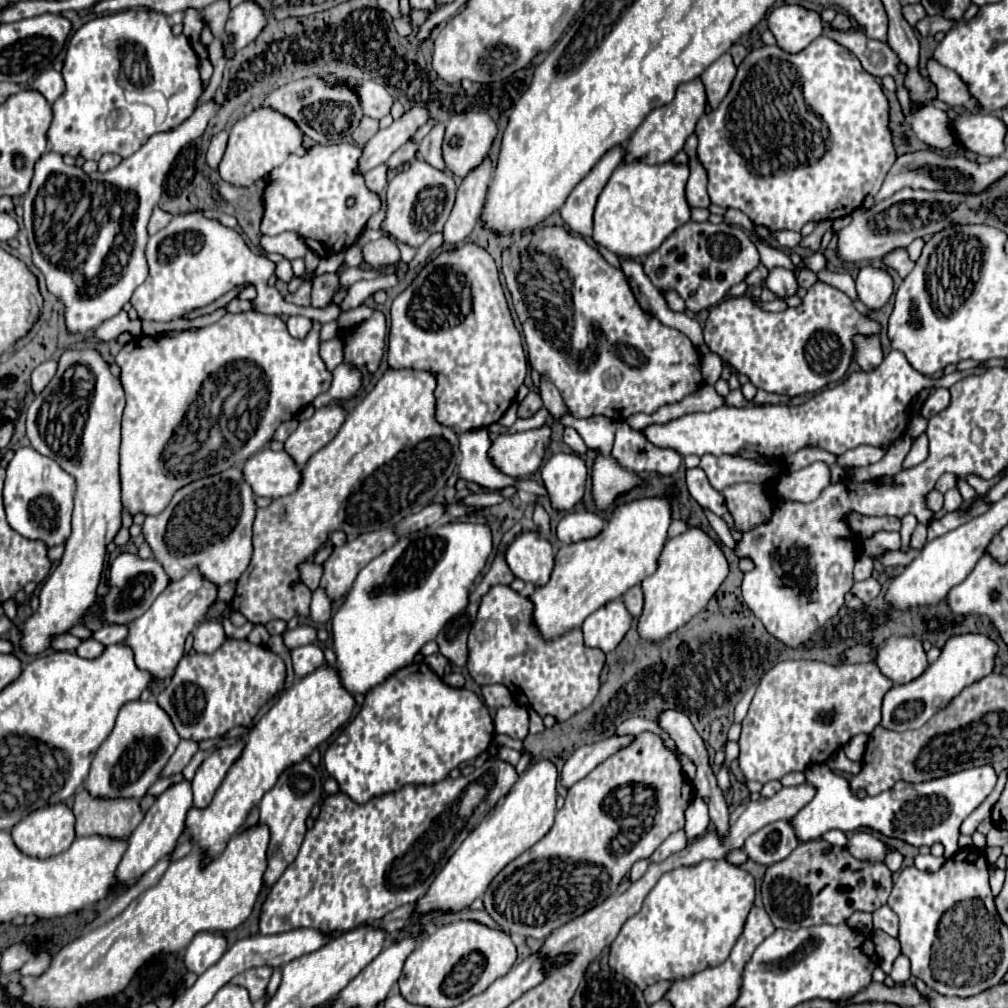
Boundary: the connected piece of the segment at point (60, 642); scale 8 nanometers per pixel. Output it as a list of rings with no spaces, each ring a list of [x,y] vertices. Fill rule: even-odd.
[[[64,633],[64,635],[54,635],[50,647],[52,647],[54,651],[72,651],[72,649],[76,649],[78,645],[80,645],[80,639],[72,637],[70,633]]]

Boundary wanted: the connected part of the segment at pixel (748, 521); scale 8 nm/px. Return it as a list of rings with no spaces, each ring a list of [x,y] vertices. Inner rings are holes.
[[[738,483],[730,485],[722,491],[728,511],[734,517],[734,525],[738,531],[748,531],[760,523],[764,523],[770,513],[772,505],[766,497],[766,491],[762,485],[754,483]]]

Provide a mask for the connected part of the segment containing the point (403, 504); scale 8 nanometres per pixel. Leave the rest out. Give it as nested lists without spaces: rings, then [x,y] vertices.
[[[388,369],[380,381],[376,383],[376,387],[356,405],[356,409],[346,417],[344,425],[340,427],[338,435],[324,447],[320,449],[318,453],[314,453],[308,461],[308,465],[302,469],[302,485],[298,487],[296,493],[292,495],[286,495],[286,497],[280,497],[280,499],[274,499],[268,507],[264,509],[258,509],[256,511],[256,521],[254,521],[254,555],[252,555],[252,563],[250,567],[246,569],[246,573],[242,573],[242,577],[238,579],[238,589],[236,589],[236,595],[232,599],[232,609],[234,611],[240,611],[248,621],[254,621],[254,623],[268,623],[272,619],[284,619],[284,621],[290,621],[294,617],[294,613],[300,613],[302,617],[308,617],[310,613],[310,597],[312,593],[308,591],[308,587],[304,587],[304,583],[300,581],[300,575],[298,575],[298,563],[300,561],[306,561],[310,559],[328,539],[328,535],[336,529],[342,529],[348,537],[356,537],[360,533],[366,533],[366,531],[378,531],[378,529],[388,529],[388,527],[394,527],[398,525],[398,521],[402,521],[402,517],[408,517],[414,509],[414,507],[426,507],[444,487],[446,487],[446,481],[450,479],[450,475],[454,473],[454,469],[458,467],[458,435],[454,433],[454,429],[442,425],[436,417],[434,417],[434,409],[436,409],[436,401],[434,401],[434,389],[436,389],[436,377],[434,373],[430,371],[418,371],[418,369]]]

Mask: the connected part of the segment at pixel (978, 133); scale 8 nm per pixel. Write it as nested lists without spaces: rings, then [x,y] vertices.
[[[972,113],[954,117],[950,119],[950,127],[954,129],[956,141],[976,155],[998,157],[1004,153],[1006,125],[996,115]]]

